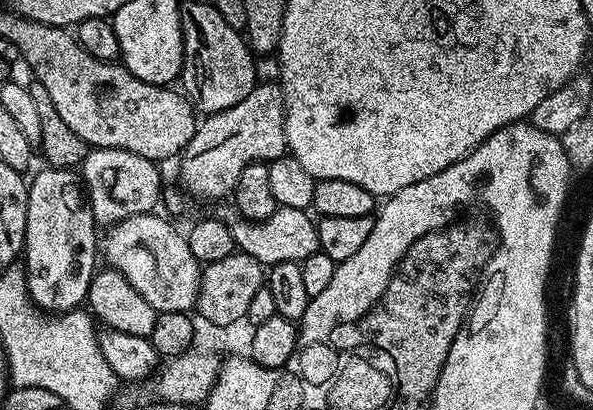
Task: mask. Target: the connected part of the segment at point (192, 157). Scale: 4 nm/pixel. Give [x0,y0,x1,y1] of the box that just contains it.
[182,81,287,200]

